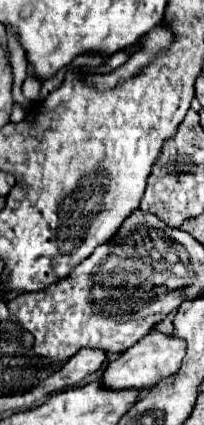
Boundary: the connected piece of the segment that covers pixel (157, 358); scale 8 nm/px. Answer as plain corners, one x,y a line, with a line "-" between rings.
150,331
136,345
132,345
132,349
124,351
118,359
108,363
108,367
104,371
104,377
102,377
102,383
108,389
126,389
126,387
150,389
152,385
156,385
156,381
176,373
184,353
186,353
186,341
184,339
180,341
174,335
164,335
160,331

